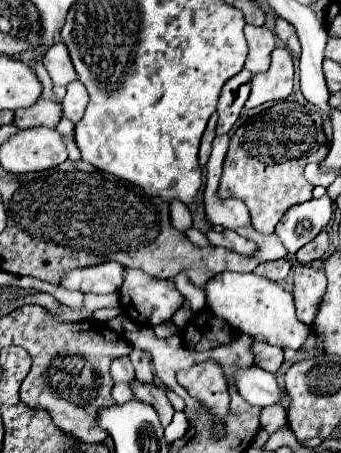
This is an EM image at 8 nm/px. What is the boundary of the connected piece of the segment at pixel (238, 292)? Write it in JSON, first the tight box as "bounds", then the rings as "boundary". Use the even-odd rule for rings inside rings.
{"bounds":[203,273,311,349],"boundary":[[[219,273],[209,279],[209,285],[205,285],[203,291],[207,309],[211,309],[215,317],[251,337],[253,333],[259,333],[269,345],[277,345],[281,349],[299,349],[311,331],[311,327],[297,319],[293,295],[283,291],[275,281],[255,273]]]}

